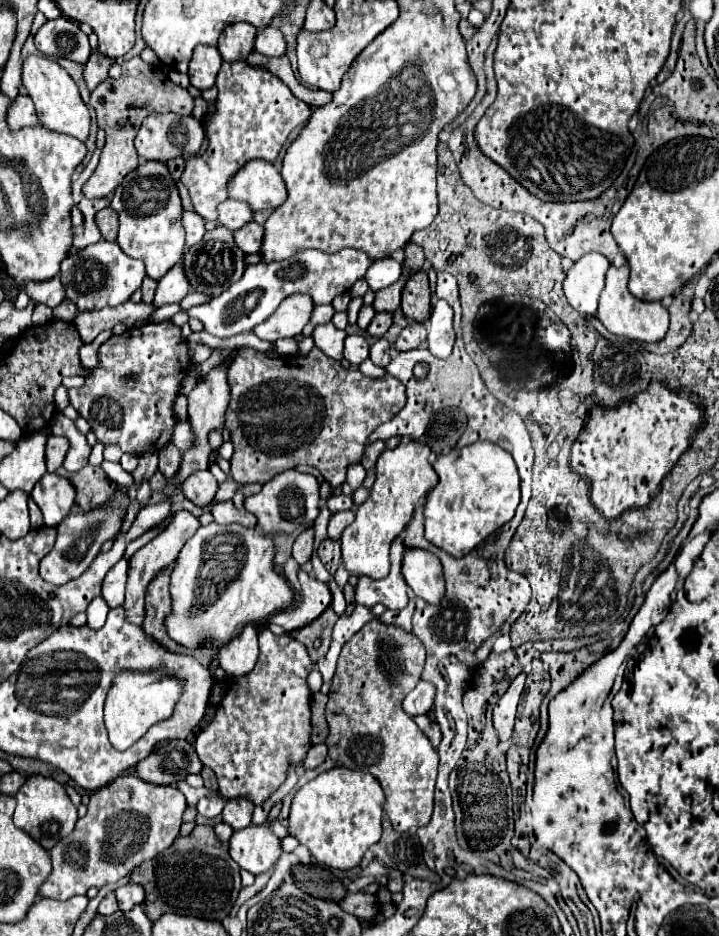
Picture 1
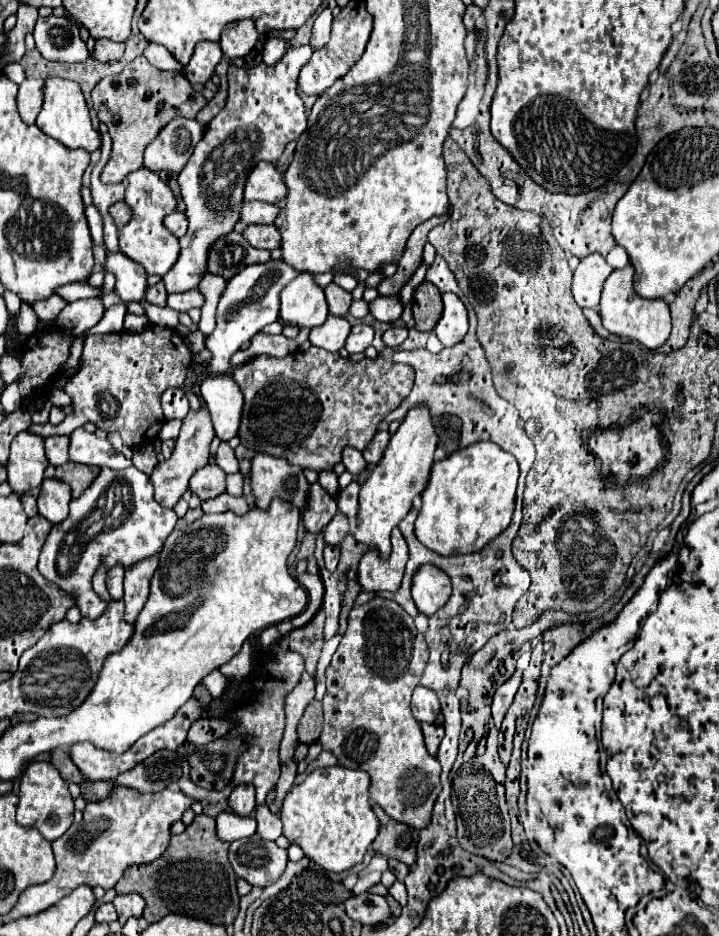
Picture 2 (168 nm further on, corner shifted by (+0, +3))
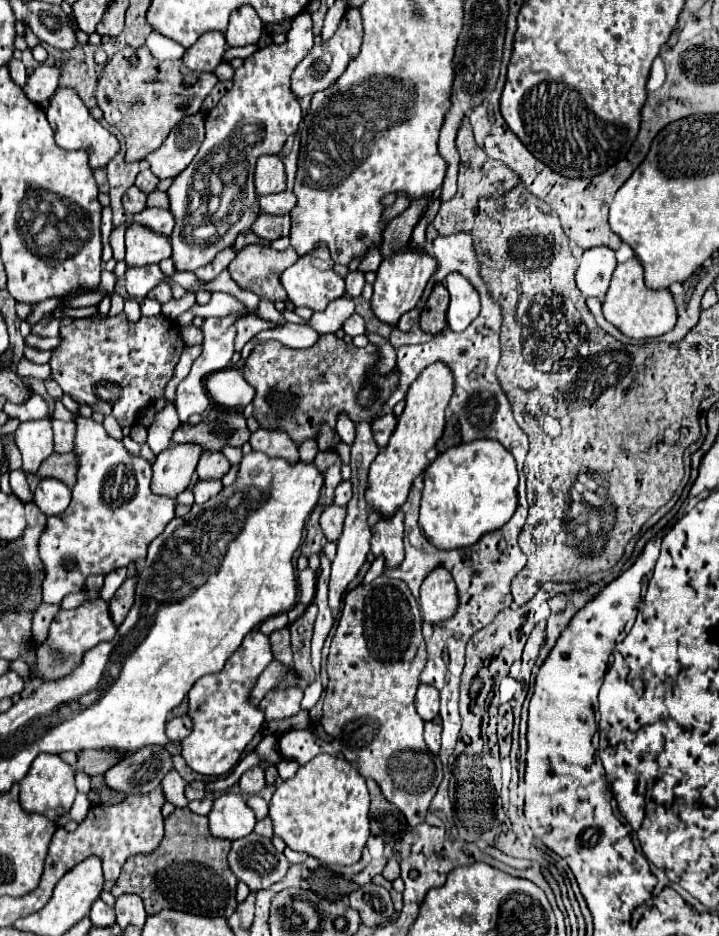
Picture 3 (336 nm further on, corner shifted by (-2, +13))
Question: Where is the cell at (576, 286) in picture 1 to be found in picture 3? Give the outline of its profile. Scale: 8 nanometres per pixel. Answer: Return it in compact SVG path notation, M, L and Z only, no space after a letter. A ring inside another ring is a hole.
M596 246L586 250L580 258L580 266L576 272L576 284L580 292L584 296L594 296L598 300L604 300L616 264L618 262L614 250L608 246Z

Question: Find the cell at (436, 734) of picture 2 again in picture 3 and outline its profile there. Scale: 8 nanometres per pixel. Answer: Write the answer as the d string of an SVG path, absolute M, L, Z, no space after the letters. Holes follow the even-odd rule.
M426 722L424 726L424 740L426 740L426 746L432 754L438 754L440 750L440 734L442 734L442 726L440 724L434 724L434 722Z

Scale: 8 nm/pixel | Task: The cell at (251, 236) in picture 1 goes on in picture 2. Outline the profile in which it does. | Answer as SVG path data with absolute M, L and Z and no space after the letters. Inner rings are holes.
M262 224L246 226L242 236L254 248L274 250L274 248L280 246L280 232L276 232L276 226L272 226L272 224L268 224L268 226L262 226Z

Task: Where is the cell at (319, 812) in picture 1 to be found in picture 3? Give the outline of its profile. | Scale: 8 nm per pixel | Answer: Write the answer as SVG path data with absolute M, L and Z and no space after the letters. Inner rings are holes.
M318 754L308 764L300 766L292 778L276 786L276 792L272 794L272 800L270 800L268 816L272 820L274 836L282 838L288 848L314 856L324 864L346 866L346 864L356 864L360 860L364 844L370 836L368 806L370 806L370 796L368 796L366 782L358 772L358 766L346 762L342 756Z

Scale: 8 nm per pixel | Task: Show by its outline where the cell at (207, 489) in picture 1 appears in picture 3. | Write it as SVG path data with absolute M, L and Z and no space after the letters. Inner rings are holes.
M204 450L196 466L200 478L214 478L214 480L220 480L228 470L230 470L228 458L222 452L212 452L212 450Z

